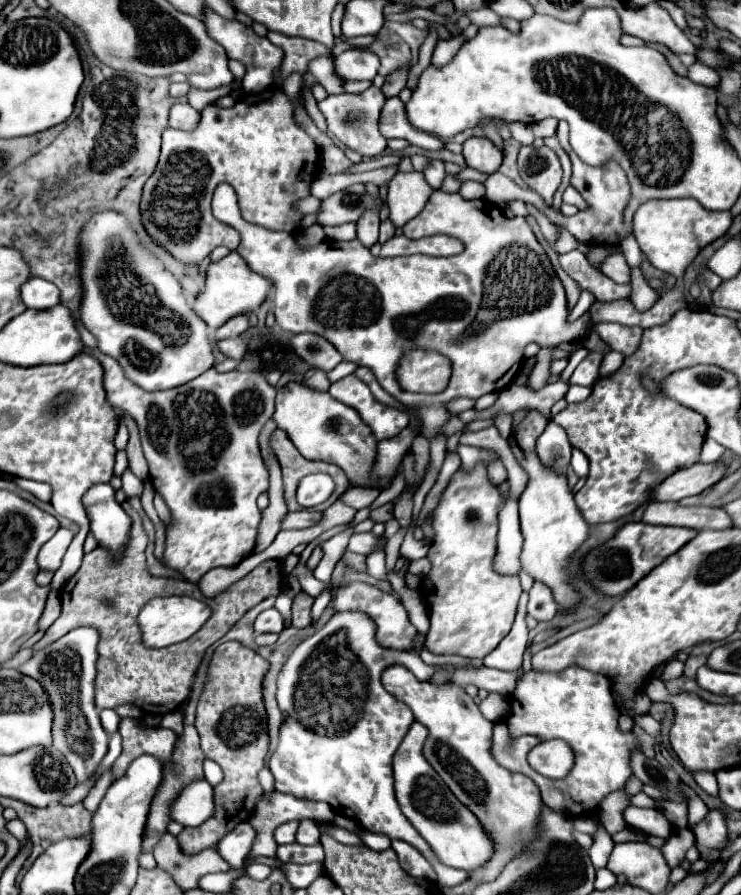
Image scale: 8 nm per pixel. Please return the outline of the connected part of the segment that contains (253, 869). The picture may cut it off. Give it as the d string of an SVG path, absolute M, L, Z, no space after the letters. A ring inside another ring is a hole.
M251 863L251 867L247 867L247 875L251 879L267 879L269 873L271 873L271 867L263 863Z

